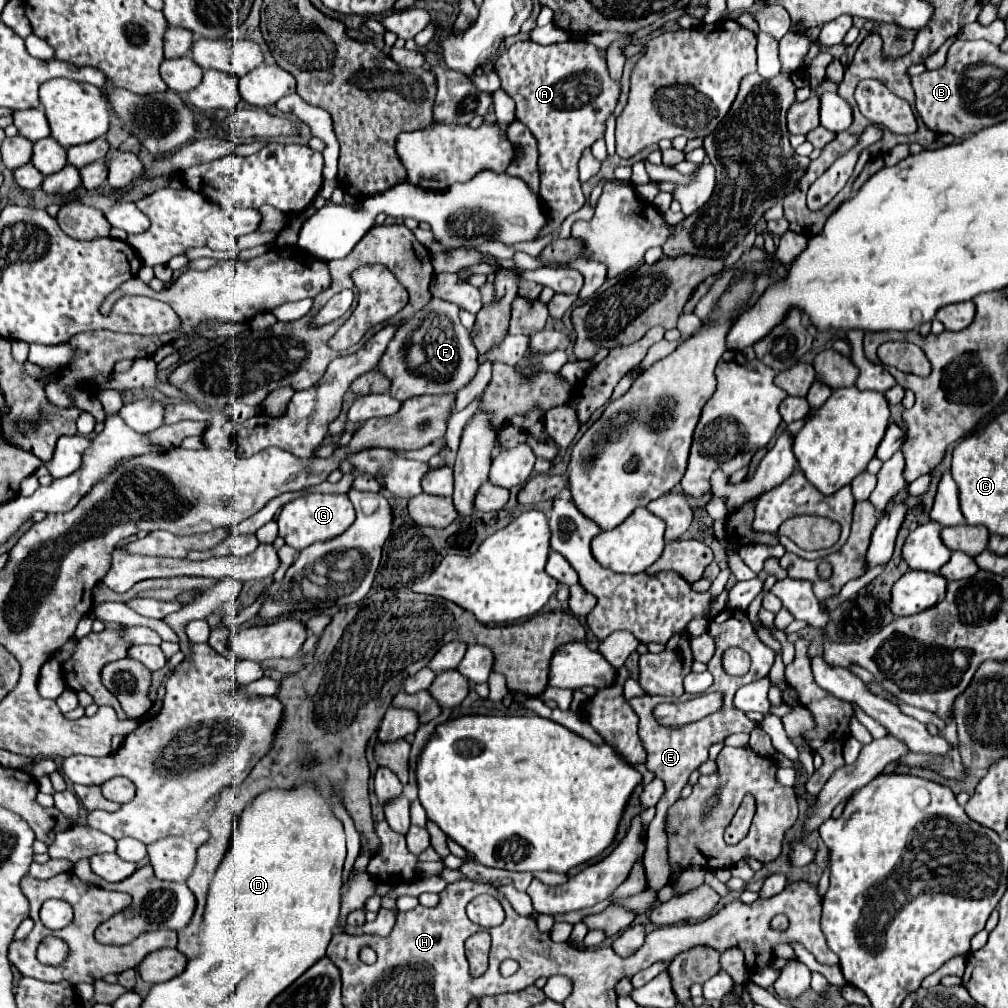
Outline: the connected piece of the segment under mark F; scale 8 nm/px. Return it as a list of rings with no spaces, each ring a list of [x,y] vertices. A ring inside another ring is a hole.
[[[432,297],[424,309],[408,317],[386,347],[386,353],[374,367],[390,381],[390,397],[404,401],[418,395],[446,395],[466,387],[478,373],[478,351],[470,333],[462,327],[458,305]],[[414,349],[422,351],[422,363],[414,363]]]

